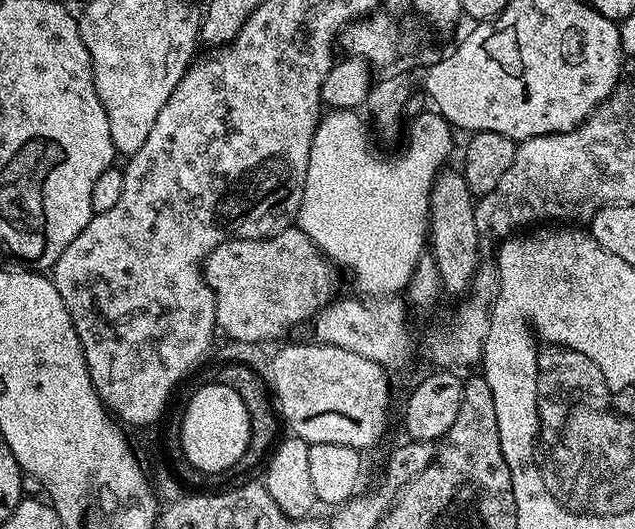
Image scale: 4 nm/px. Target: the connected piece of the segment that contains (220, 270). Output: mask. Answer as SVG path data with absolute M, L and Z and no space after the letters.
M298 228L282 230L272 238L232 238L229 242L223 242L213 253L205 259L205 281L207 287L215 293L215 324L220 331L224 330L231 338L239 342L267 342L270 338L283 338L294 326L302 322L310 323L319 311L327 307L328 303L336 297L335 294L335 273L336 267L327 261L325 255L311 243L309 236Z

